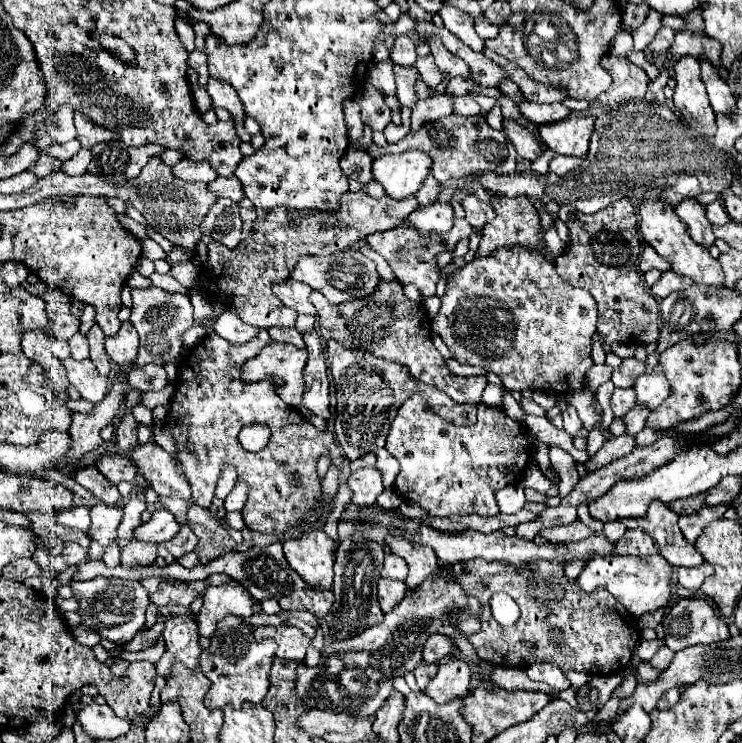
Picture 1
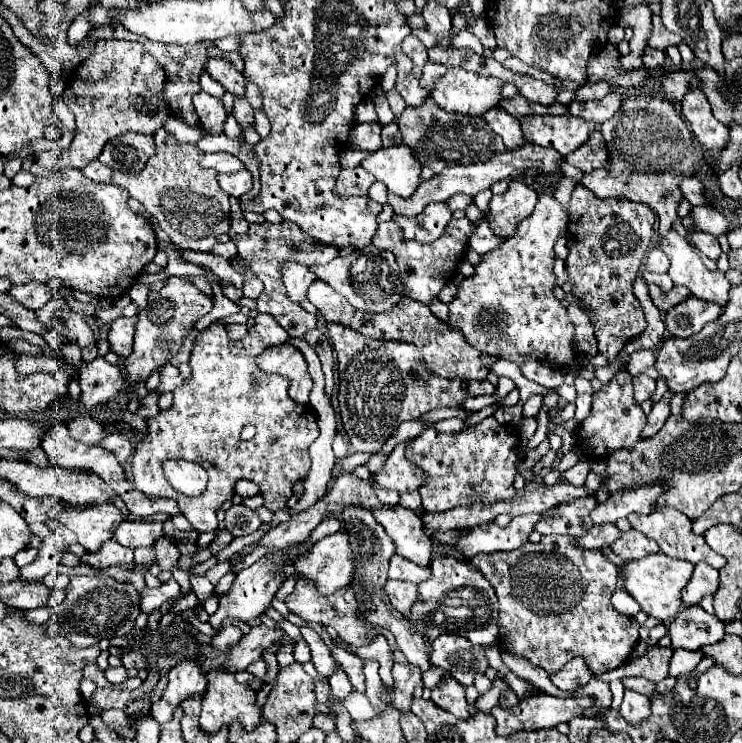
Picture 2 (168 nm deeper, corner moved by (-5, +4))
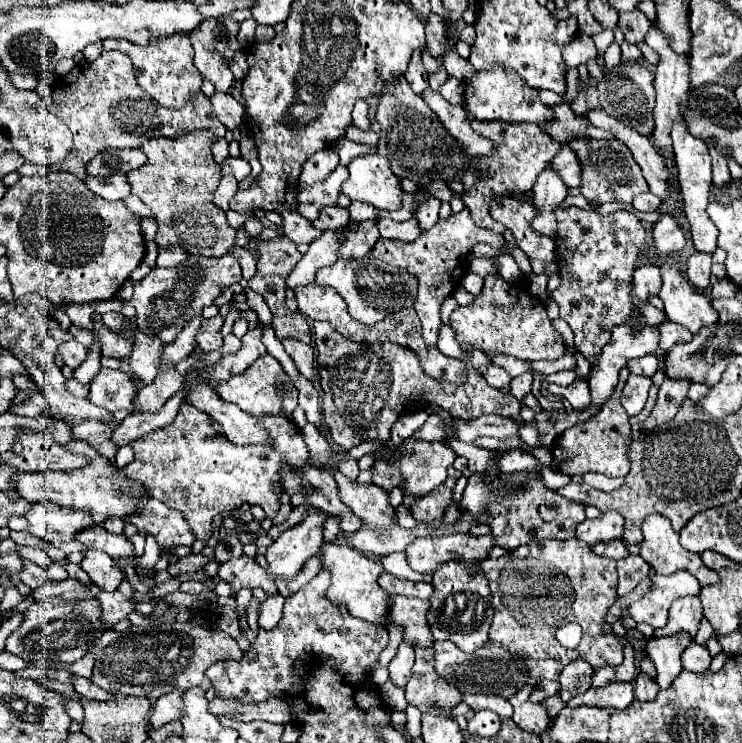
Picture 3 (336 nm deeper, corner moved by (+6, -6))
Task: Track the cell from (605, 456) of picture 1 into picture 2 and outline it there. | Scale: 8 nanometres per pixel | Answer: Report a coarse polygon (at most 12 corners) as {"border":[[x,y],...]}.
{"border":[[669,397],[653,405],[643,439],[653,437],[669,417]]}

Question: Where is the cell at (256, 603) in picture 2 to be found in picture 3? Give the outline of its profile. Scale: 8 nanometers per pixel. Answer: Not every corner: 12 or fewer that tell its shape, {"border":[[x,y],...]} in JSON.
{"border":[[312,511],[266,551],[272,579],[294,579],[324,543]]}

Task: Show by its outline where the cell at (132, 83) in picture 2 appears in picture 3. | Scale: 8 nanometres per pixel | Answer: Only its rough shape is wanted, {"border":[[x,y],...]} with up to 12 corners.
{"border":[[102,51],[60,77],[58,119],[74,173],[104,149],[209,129],[224,137],[202,91],[180,111],[136,83],[132,61]]}

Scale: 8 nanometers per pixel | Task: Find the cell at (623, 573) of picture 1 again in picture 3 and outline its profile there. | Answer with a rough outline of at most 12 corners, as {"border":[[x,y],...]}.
{"border":[[688,571],[656,575],[654,589],[628,607],[636,623],[664,627],[672,601],[698,595]]}

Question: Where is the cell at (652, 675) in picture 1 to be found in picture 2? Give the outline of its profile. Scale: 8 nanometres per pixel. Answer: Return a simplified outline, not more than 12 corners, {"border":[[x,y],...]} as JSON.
{"border":[[675,649],[669,675],[691,673],[701,661],[699,651]]}

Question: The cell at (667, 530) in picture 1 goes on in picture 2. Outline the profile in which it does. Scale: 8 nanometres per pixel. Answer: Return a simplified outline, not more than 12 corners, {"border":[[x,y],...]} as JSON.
{"border":[[657,507],[647,515],[647,537],[659,549],[693,565],[715,569],[725,557],[677,509]]}

